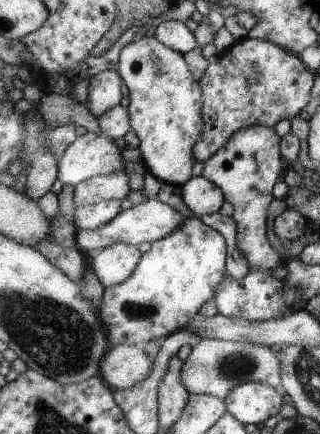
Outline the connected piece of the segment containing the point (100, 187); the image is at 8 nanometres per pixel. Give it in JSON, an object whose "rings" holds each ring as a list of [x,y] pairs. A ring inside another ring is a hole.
{"rings":[[[113,173],[88,178],[75,187],[74,197],[79,205],[92,205],[104,200],[121,199],[129,194],[127,173]]]}

